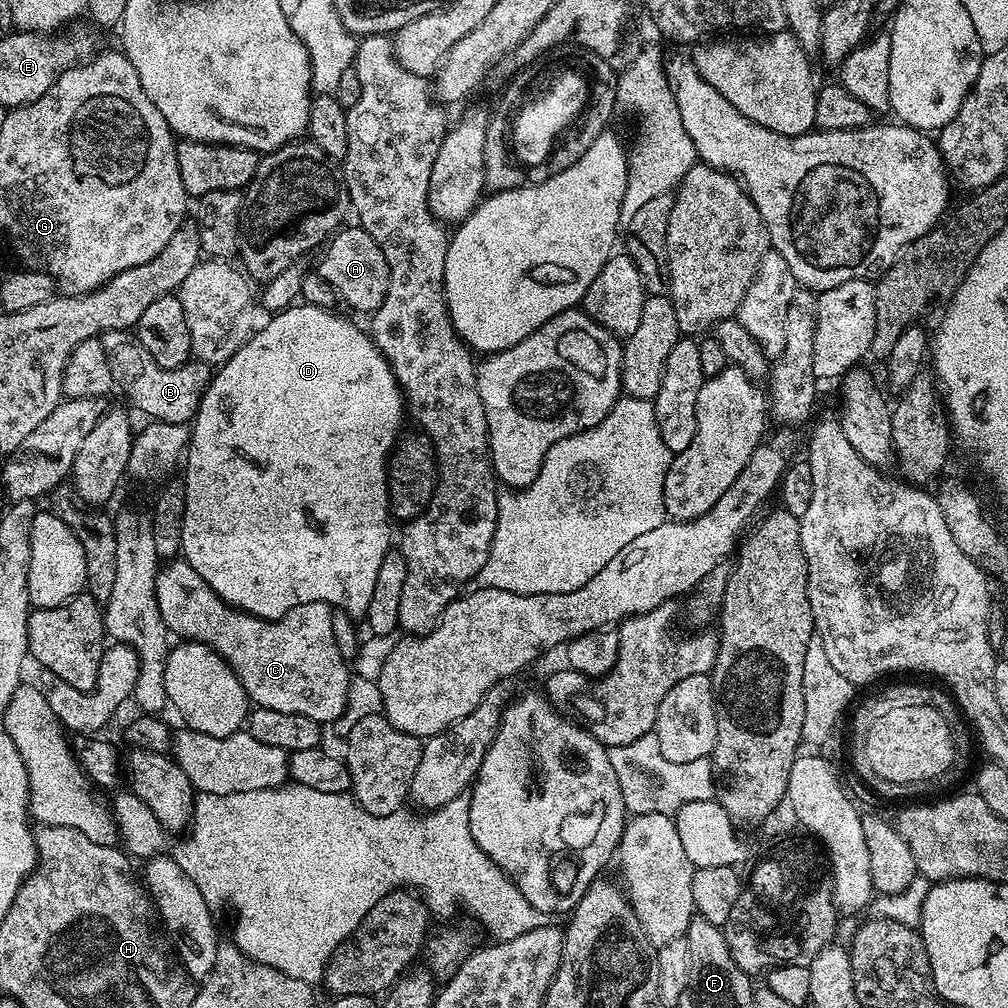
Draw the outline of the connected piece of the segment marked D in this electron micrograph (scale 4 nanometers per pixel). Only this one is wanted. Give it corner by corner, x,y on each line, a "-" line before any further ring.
297,302
291,308
285,308
282,312
277,312
271,317
272,320
265,326
261,332
253,331
251,335
244,341
244,345
234,353
226,363
219,365
215,369
212,381
208,384
208,389
204,392
204,397
198,410
196,411
196,419
191,421
190,435
188,437
188,445
186,449
186,460
188,458
188,476
186,475
186,514
182,522
182,549
183,559
190,562
190,566
194,566
194,570
198,570
198,574
202,574
202,578
217,594
234,608
240,608
243,612
248,612
252,616
257,616
259,620
277,620
282,618
282,614
286,614
294,606
302,606
306,602
326,602
331,604
333,609
345,612
353,618
367,617
368,607
370,606
370,598
374,595
374,581
378,578
378,570
382,567
382,558
386,558
386,554
393,547
394,532
392,536
392,528
388,525
390,521
390,513
388,511
388,461
402,435
400,427
404,424
404,416
406,420
406,405
404,402
404,393
401,392
399,384
396,382
396,375
392,372
392,367
388,364
388,359
384,353
378,350
378,346
373,342
371,335
367,331
364,332
352,320
347,320
344,316
339,316
339,311
329,310
327,308
319,308
313,304
305,304

